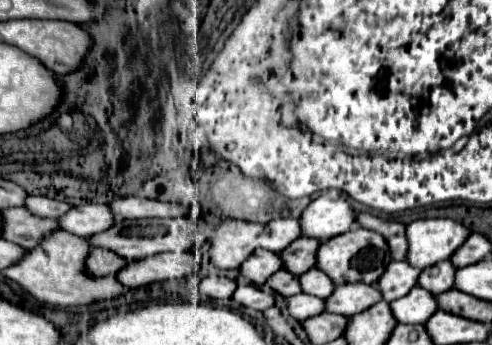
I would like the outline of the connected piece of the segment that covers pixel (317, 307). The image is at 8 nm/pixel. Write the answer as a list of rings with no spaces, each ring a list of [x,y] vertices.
[[[306,293],[286,297],[286,313],[292,319],[304,321],[304,319],[308,319],[312,315],[322,313],[322,311],[324,311],[324,299],[318,299],[318,297],[306,295]]]

